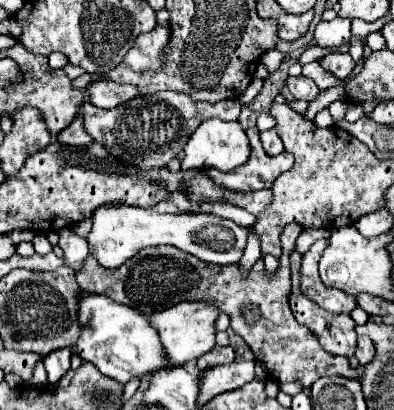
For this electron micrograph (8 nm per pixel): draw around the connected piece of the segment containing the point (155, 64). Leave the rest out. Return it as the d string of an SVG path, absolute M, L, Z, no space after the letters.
M156 26L154 30L138 36L134 46L124 56L124 62L134 72L162 70L168 40L170 40L170 28L168 26Z

